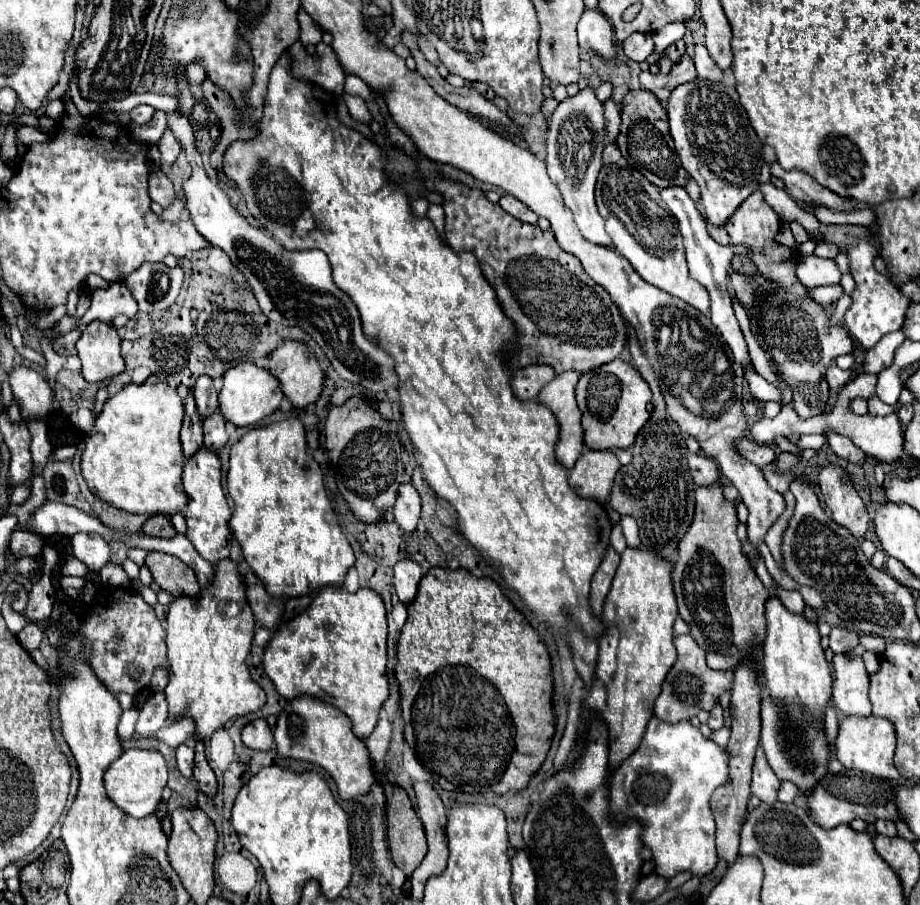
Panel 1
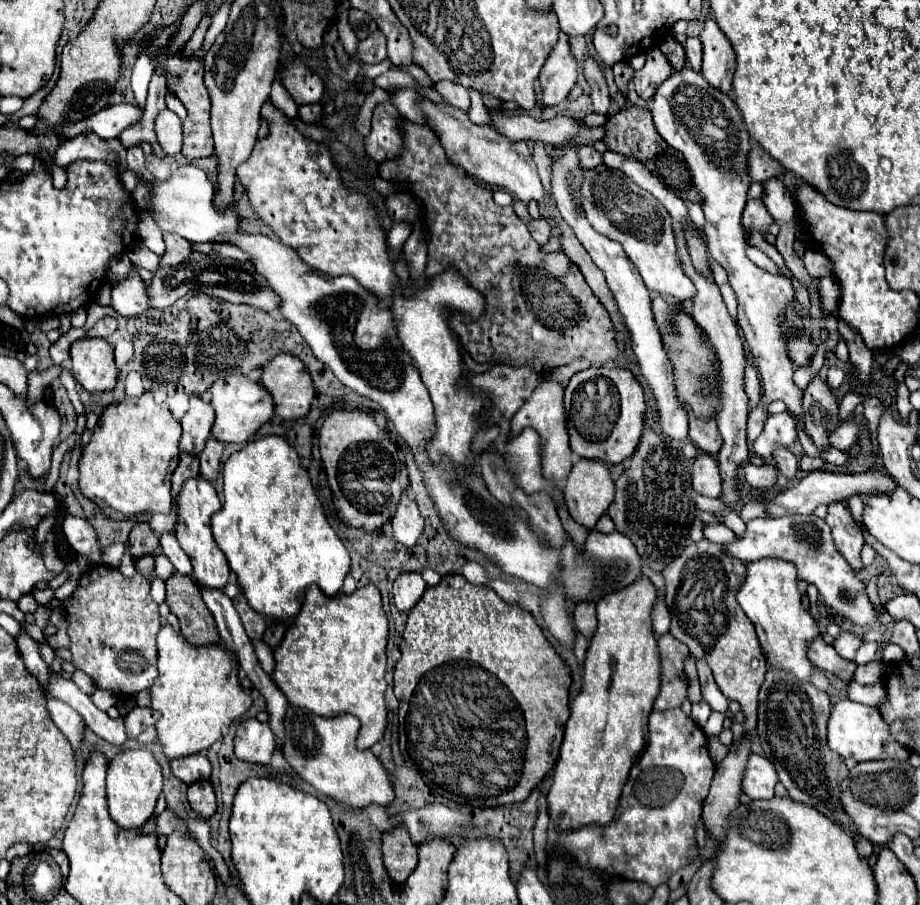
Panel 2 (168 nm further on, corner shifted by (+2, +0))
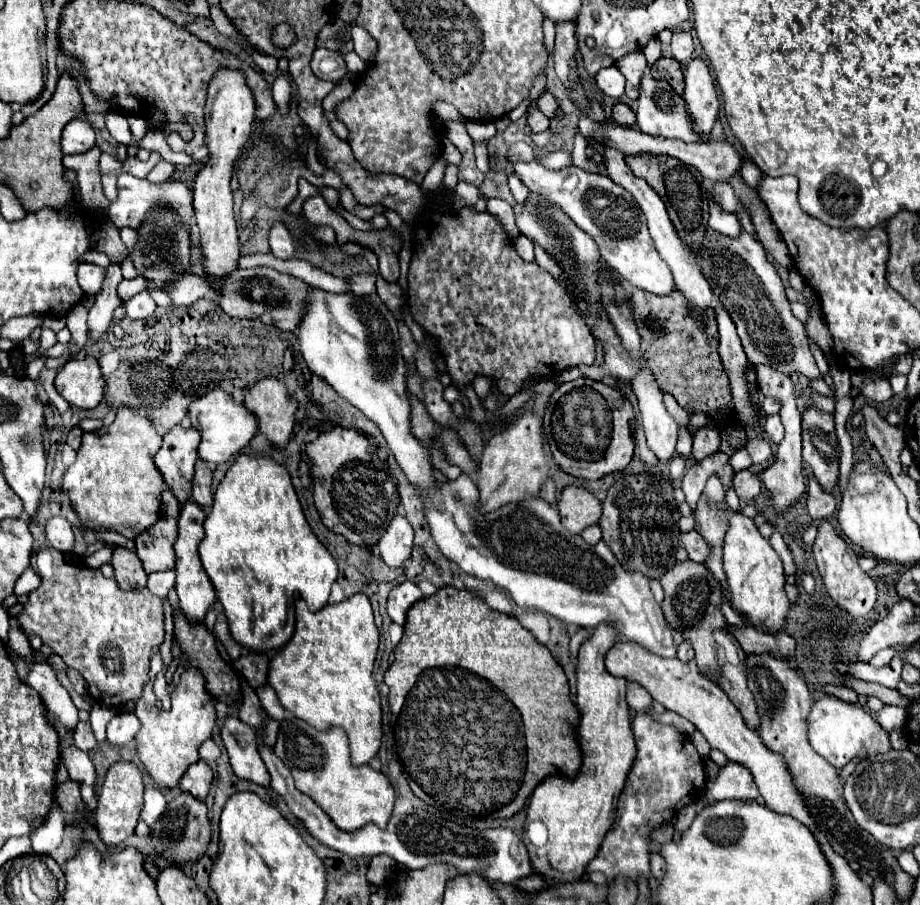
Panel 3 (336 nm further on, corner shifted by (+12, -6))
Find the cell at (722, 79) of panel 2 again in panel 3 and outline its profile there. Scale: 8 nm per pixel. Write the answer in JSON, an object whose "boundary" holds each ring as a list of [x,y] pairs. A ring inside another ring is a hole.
{"boundary":[[[695,58],[689,62],[683,96],[687,102],[687,112],[697,124],[697,132],[709,136],[719,114],[719,98],[715,90],[715,78],[705,60]]]}

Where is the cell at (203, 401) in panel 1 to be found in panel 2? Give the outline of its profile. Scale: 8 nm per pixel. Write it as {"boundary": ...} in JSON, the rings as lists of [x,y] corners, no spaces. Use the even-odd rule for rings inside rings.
{"boundary":[[[191,396],[189,410],[181,418],[183,434],[179,440],[179,450],[199,456],[203,452],[207,438],[211,436],[213,422],[215,422],[215,412],[213,412],[211,404],[199,396]]]}

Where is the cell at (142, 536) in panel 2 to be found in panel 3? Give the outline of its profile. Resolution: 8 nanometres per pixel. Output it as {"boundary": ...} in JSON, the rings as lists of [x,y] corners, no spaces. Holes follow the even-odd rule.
{"boundary":[[[117,546],[111,564],[115,568],[115,580],[121,586],[121,590],[143,588],[147,584],[147,574],[143,570],[141,560],[135,556],[135,550]]]}

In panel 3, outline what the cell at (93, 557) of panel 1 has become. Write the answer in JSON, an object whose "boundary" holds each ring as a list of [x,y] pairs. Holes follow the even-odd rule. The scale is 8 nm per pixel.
{"boundary":[[[53,516],[51,520],[47,520],[45,534],[47,534],[49,544],[51,544],[55,550],[59,550],[59,552],[71,552],[71,550],[73,550],[75,534],[73,534],[71,524],[69,524],[65,518]]]}

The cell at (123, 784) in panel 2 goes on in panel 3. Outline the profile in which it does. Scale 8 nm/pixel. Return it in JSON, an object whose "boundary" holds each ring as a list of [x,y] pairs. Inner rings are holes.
{"boundary":[[[115,762],[107,770],[99,800],[97,800],[97,810],[95,810],[95,824],[99,830],[99,838],[105,844],[117,846],[133,834],[133,830],[139,822],[141,808],[143,808],[143,790],[145,790],[143,774],[133,762]]]}

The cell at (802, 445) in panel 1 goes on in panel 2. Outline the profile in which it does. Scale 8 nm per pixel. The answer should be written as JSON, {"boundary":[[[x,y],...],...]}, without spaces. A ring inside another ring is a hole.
{"boundary":[[[849,418],[849,422],[843,422],[833,434],[831,434],[831,444],[841,450],[841,452],[847,452],[851,448],[851,444],[857,440],[857,432],[859,432],[859,426],[853,418]]]}

